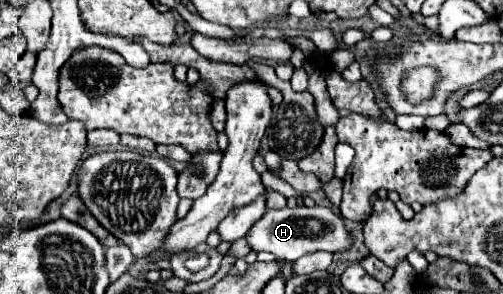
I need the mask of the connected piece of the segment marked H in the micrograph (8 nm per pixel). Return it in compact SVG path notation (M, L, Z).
M297 206L297 208L279 208L279 210L267 210L255 224L249 234L245 234L247 244L251 246L253 252L271 252L279 260L291 260L295 262L303 254L325 250L325 252L339 252L349 248L349 230L343 224L343 218L323 206L307 208L307 206Z

